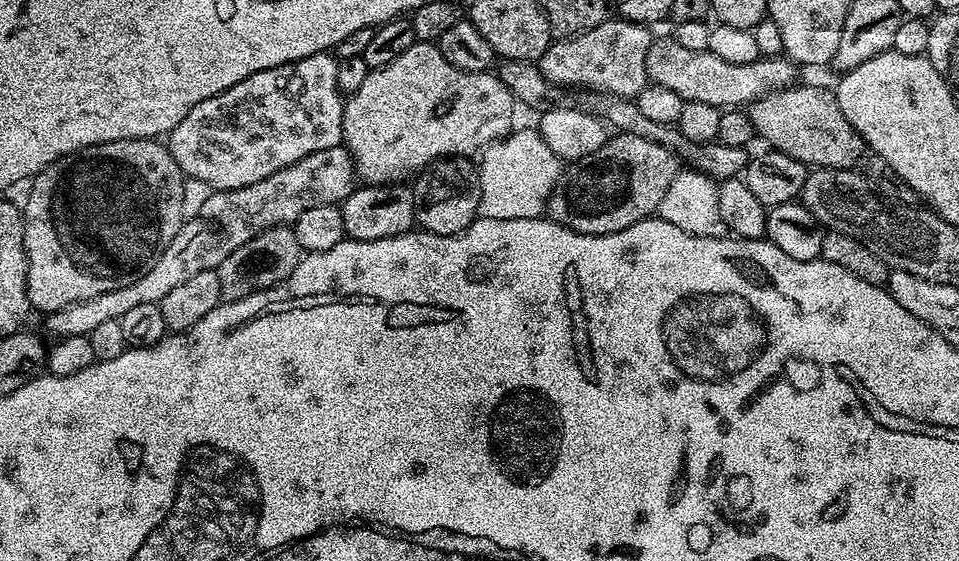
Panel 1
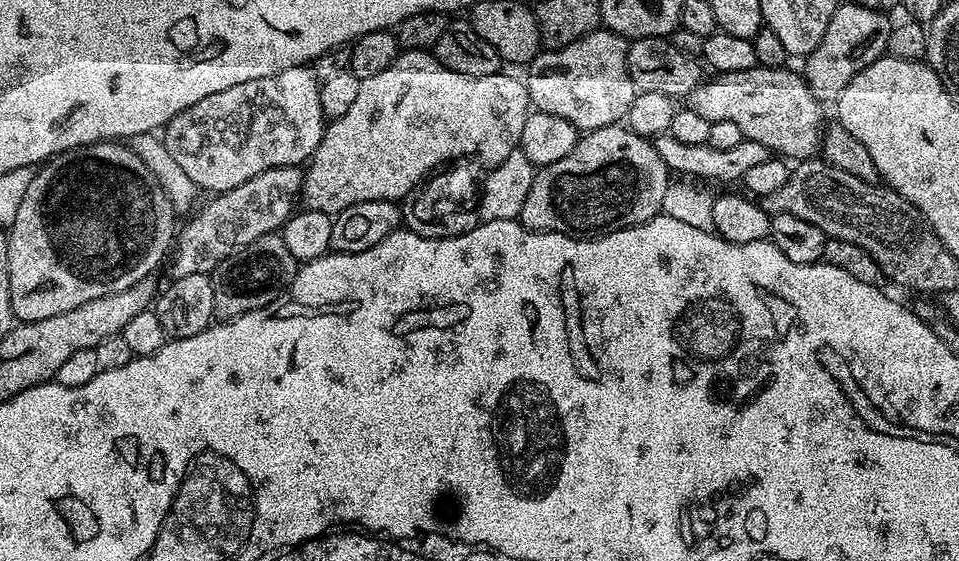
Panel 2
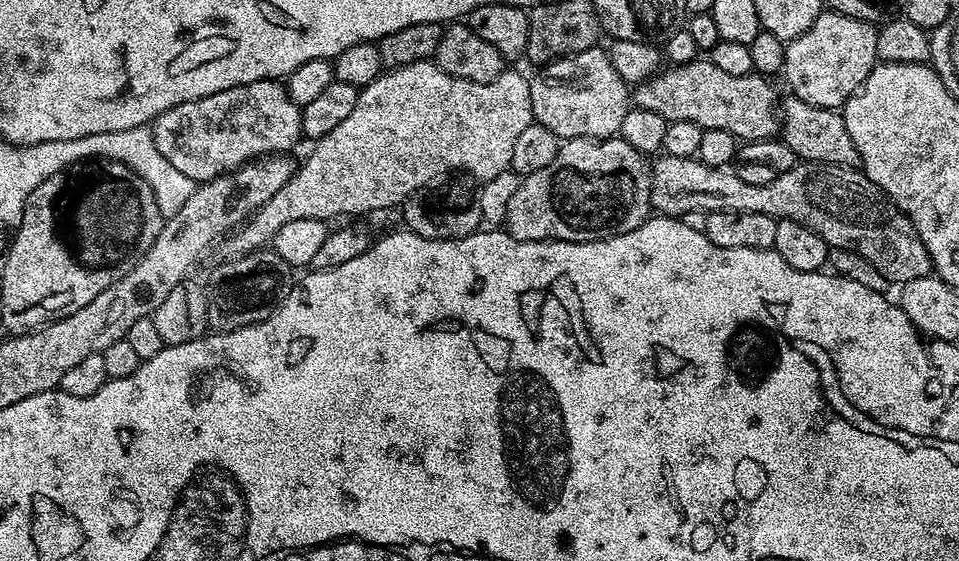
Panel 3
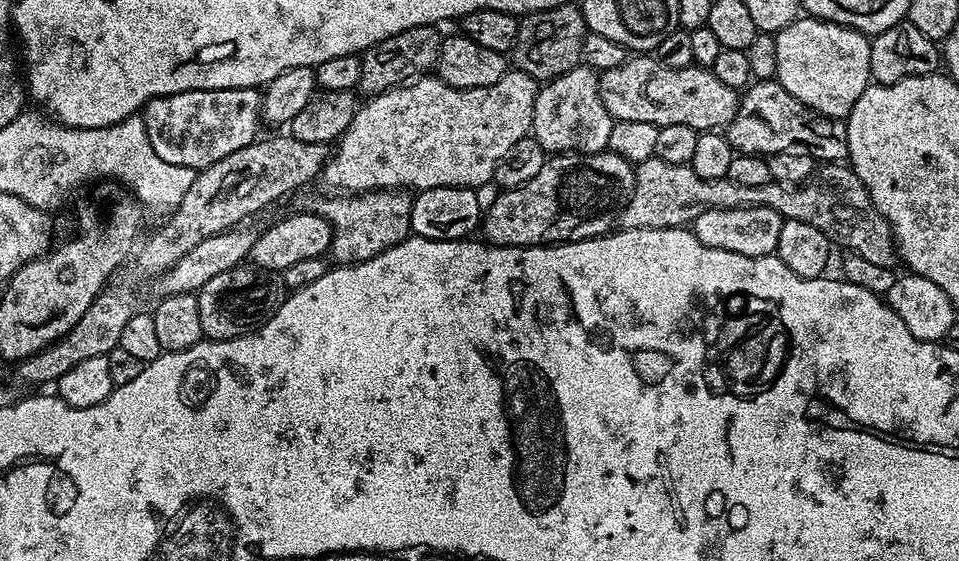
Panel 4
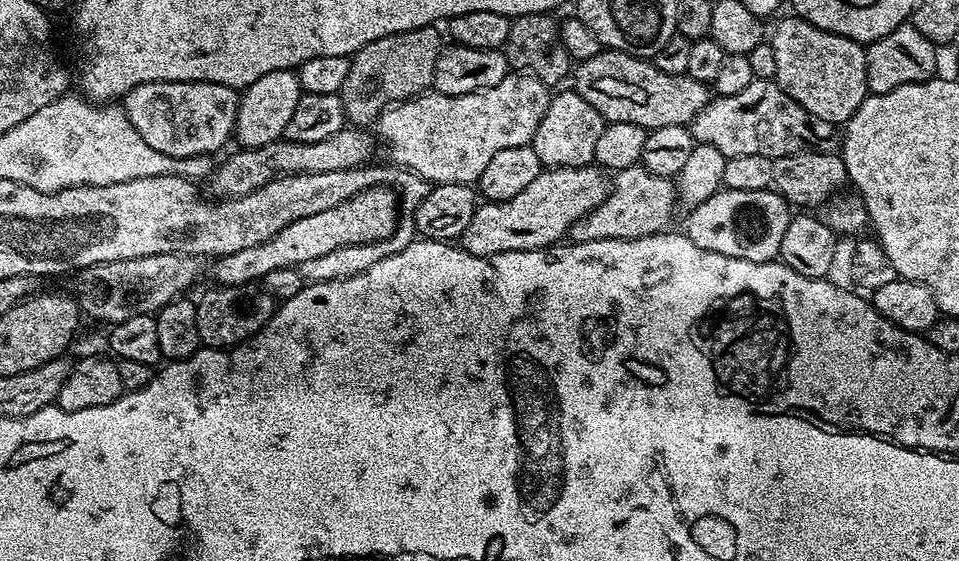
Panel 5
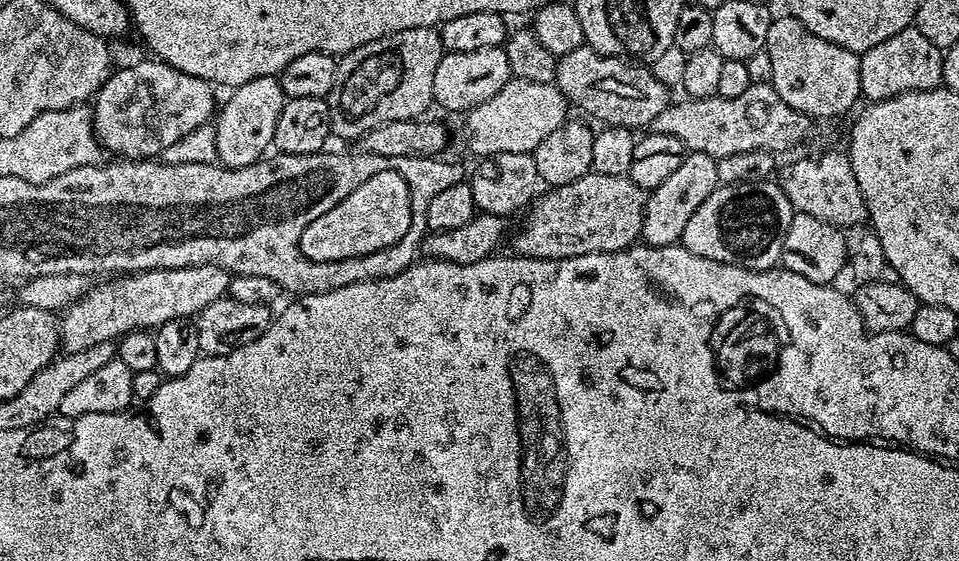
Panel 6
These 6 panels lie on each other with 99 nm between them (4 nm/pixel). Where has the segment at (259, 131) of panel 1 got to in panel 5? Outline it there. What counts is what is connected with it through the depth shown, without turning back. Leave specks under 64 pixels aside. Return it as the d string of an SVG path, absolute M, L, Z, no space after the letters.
M163 80L162 82L146 82L134 86L122 97L122 107L134 130L142 136L146 146L158 150L174 158L190 158L191 156L207 156L216 154L227 140L231 141L236 127L237 89L227 84L209 84L207 82L189 82L187 80Z

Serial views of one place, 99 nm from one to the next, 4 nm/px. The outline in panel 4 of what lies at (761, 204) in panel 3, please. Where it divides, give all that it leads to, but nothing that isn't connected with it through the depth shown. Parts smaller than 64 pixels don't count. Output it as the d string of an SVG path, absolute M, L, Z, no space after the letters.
M654 155L646 158L646 162L635 165L636 185L630 202L620 212L619 223L624 228L682 228L691 225L698 218L698 214L706 214L706 210L738 210L750 206L766 206L774 210L785 220L794 222L806 222L826 234L837 248L848 248L851 252L862 254L869 262L877 266L886 266L895 269L898 264L896 242L892 238L892 228L888 220L882 218L882 214L874 206L866 186L858 178L858 174L851 167L840 162L828 162L817 167L812 175L803 184L779 184L777 180L771 180L766 186L742 186L727 178L723 180L707 180L698 178L698 174L687 164L675 164L666 162L662 157Z

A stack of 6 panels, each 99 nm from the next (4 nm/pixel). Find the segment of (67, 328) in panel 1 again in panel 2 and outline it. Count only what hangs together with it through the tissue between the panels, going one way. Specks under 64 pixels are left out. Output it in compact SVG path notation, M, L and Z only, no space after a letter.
M278 166L262 170L262 174L254 174L250 182L242 182L242 186L234 186L234 190L213 195L209 199L212 201L185 228L183 225L179 229L171 257L171 275L186 278L186 274L211 274L222 262L226 262L226 258L250 246L250 242L271 232L279 233L284 223L294 215L303 185L304 173L299 167Z

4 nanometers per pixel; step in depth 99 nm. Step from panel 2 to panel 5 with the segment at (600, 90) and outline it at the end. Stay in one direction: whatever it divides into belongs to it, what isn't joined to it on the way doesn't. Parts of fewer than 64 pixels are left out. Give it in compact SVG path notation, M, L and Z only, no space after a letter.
M574 90L560 92L548 101L548 112L538 122L538 130L532 136L530 146L538 154L541 165L549 168L580 168L595 161L594 146L598 146L598 134L602 134L606 121L586 98Z

